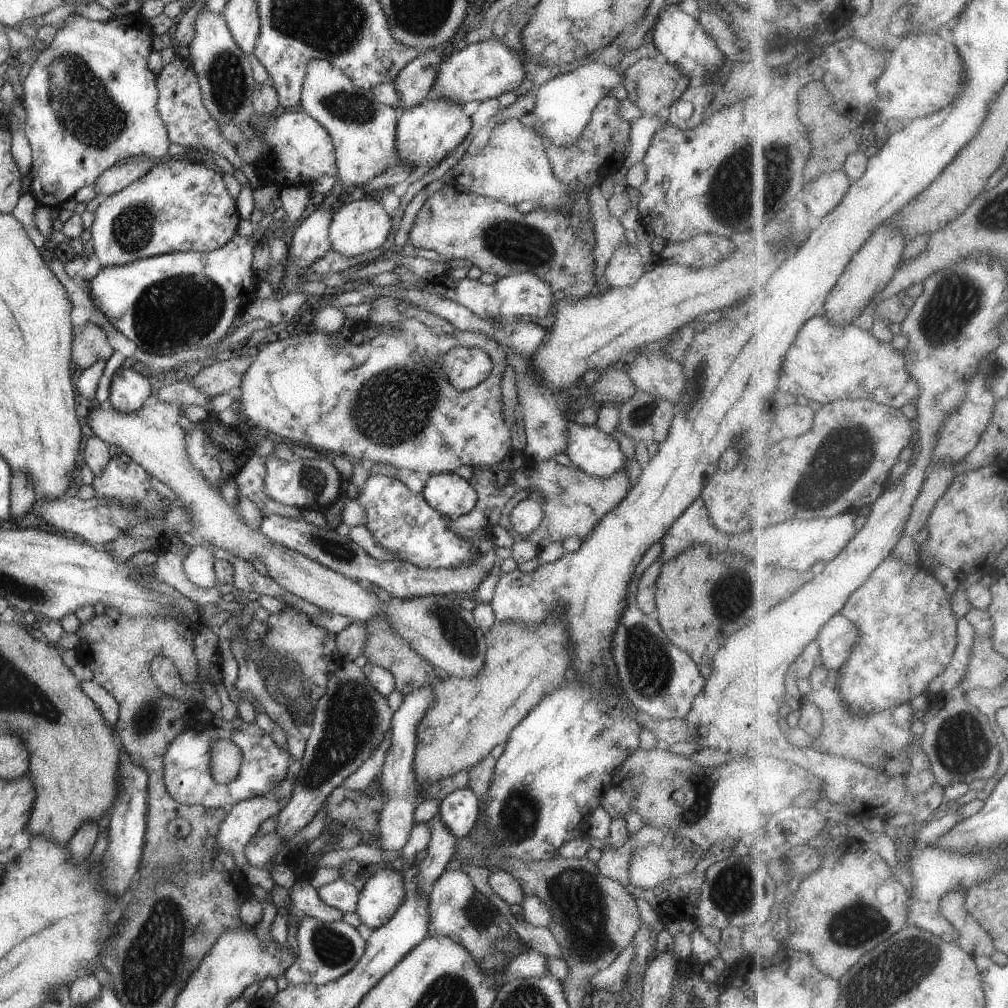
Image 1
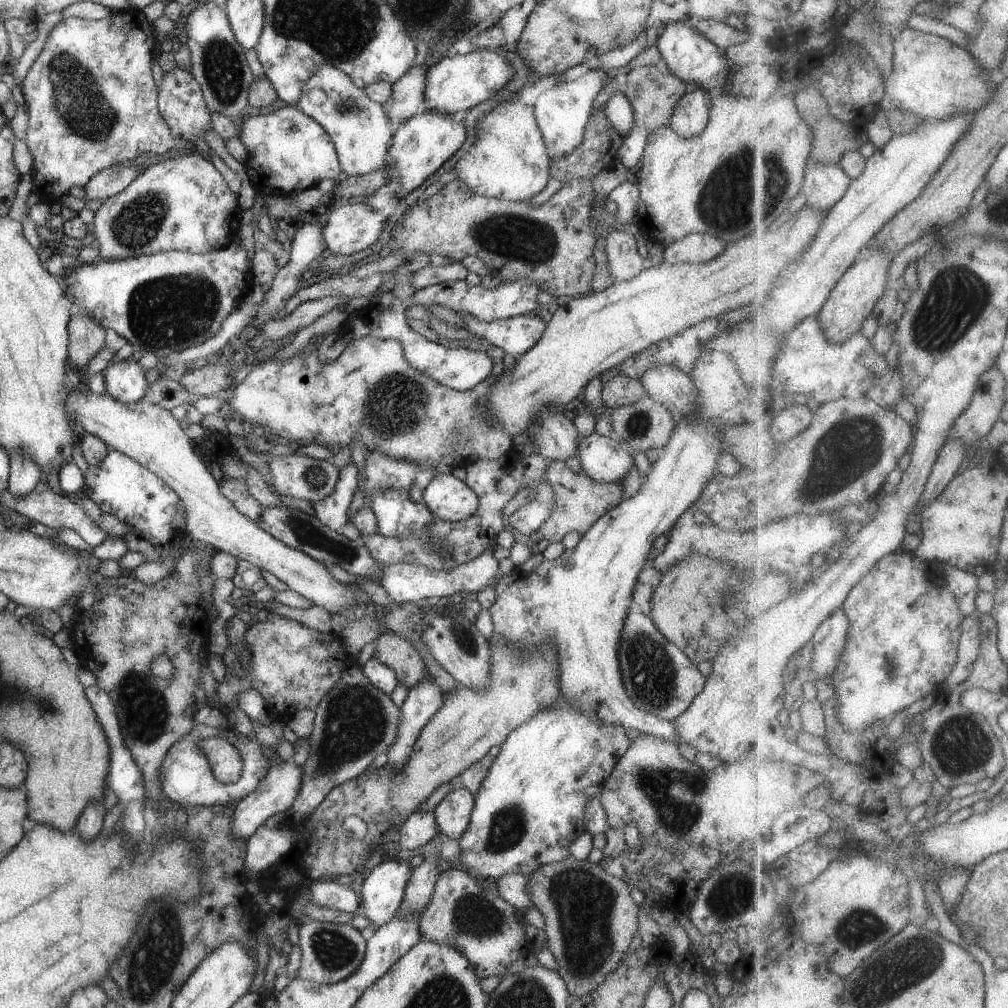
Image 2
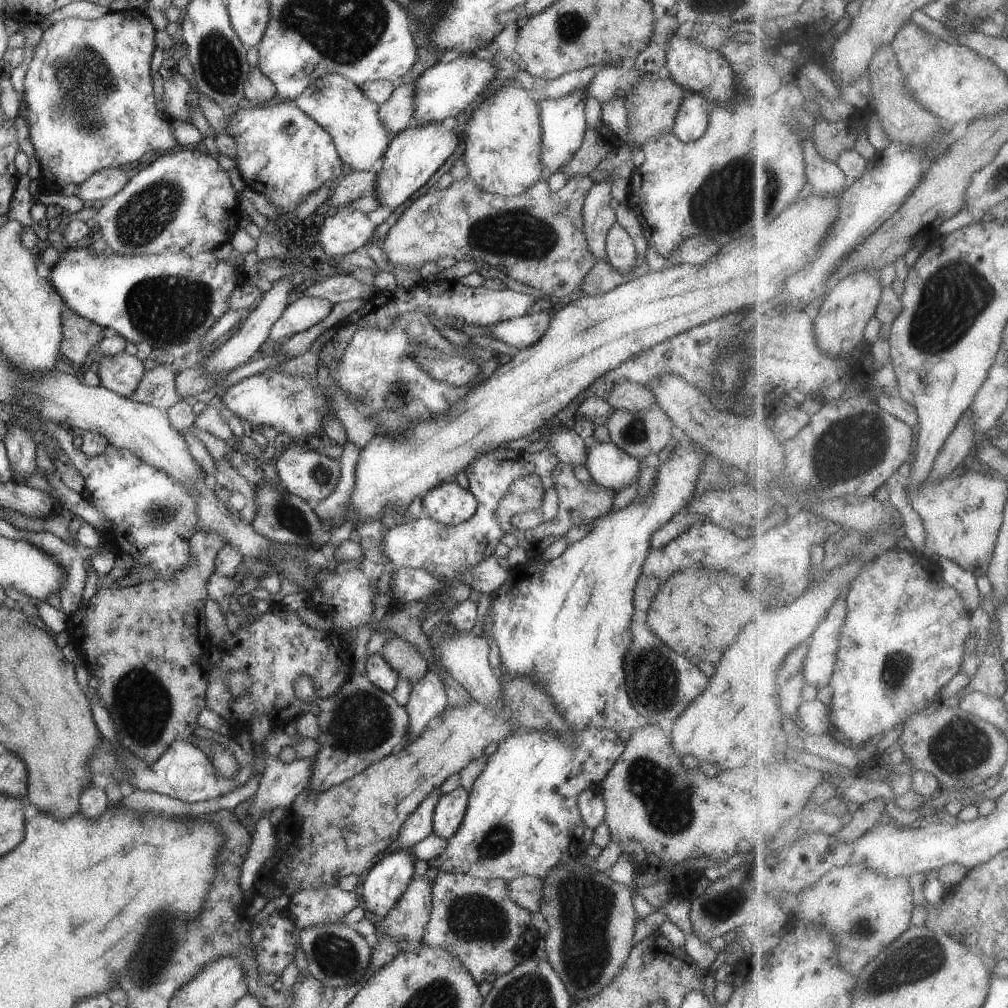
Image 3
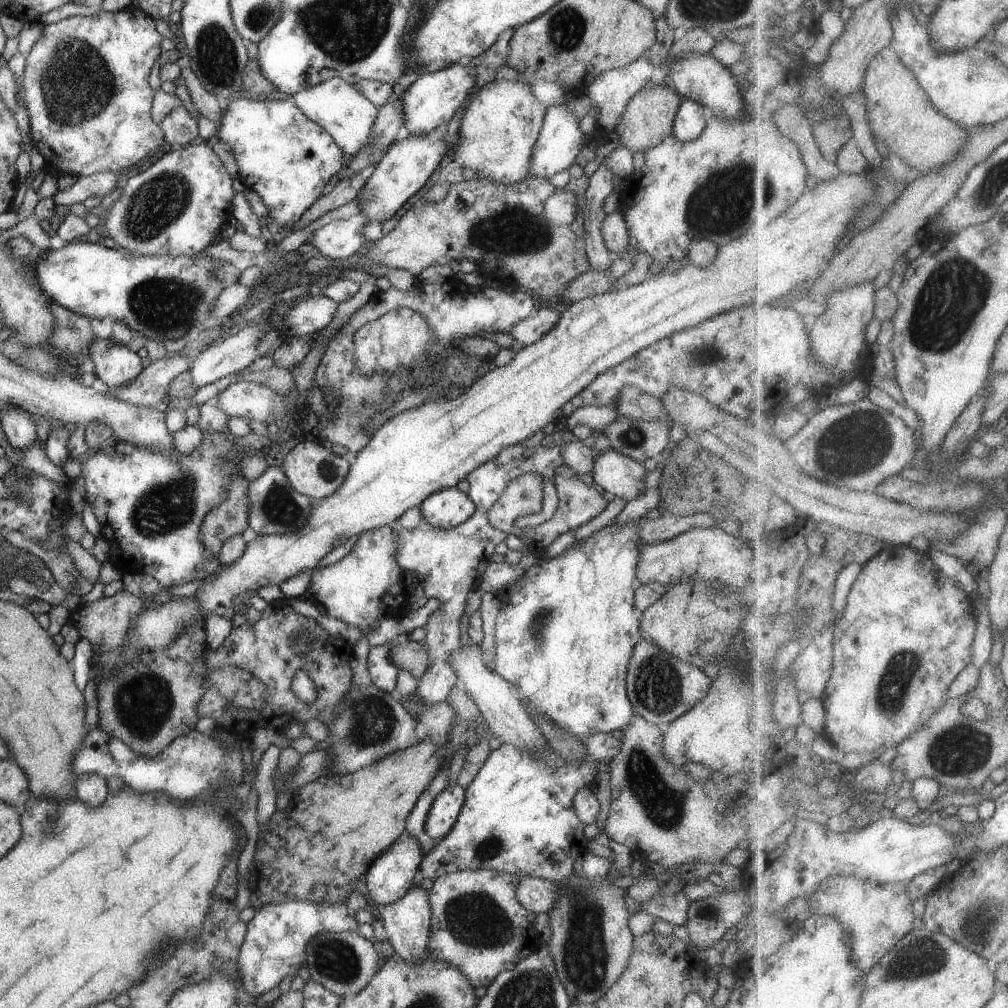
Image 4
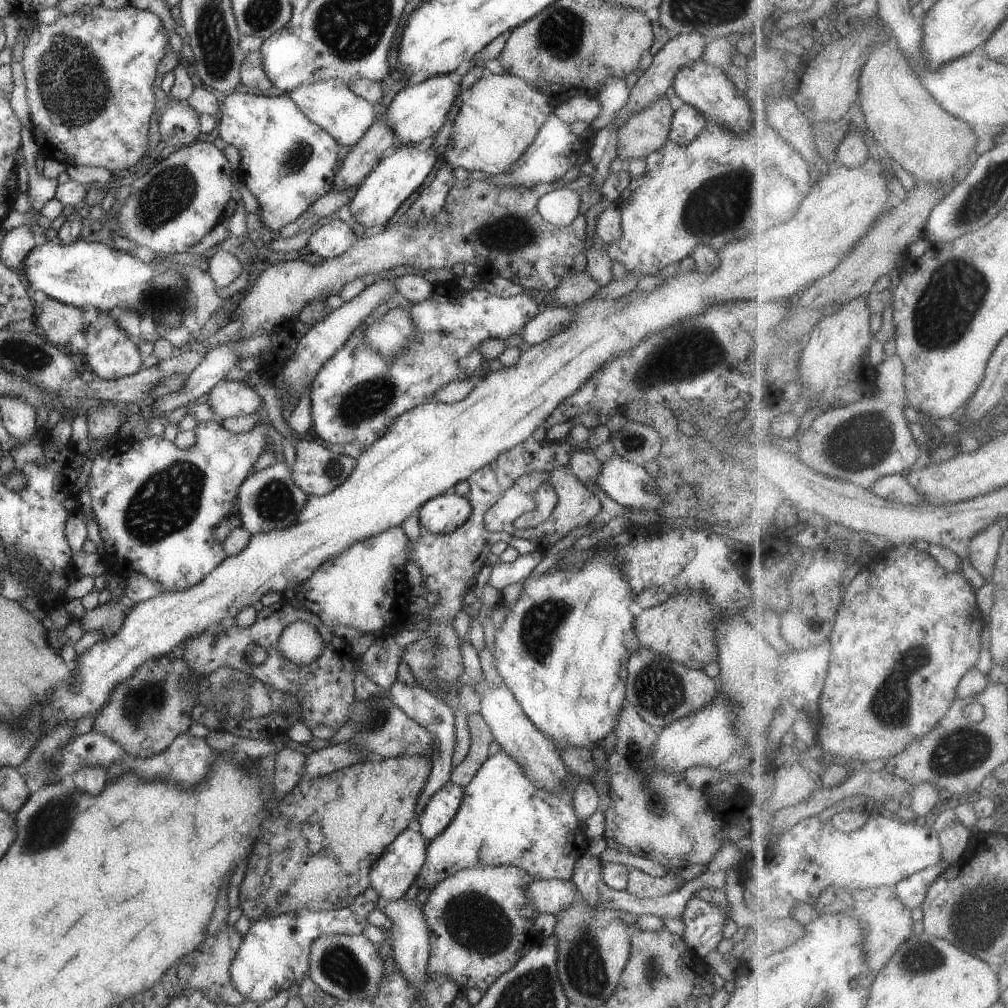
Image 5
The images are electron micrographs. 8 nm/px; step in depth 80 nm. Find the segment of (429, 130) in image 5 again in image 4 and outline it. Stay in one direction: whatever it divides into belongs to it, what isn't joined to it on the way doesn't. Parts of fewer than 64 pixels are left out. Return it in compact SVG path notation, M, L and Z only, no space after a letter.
M454 63L445 69L431 71L420 76L401 96L405 126L403 134L426 135L436 130L440 124L450 122L460 104L472 96L475 85L475 71L470 66Z

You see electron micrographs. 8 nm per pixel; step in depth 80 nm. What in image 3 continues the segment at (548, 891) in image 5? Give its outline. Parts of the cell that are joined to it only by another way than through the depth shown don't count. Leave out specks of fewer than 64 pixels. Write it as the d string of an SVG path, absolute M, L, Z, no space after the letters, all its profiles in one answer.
M524 875L510 879L508 882L509 897L518 906L525 908L531 913L538 913L543 901L542 879Z

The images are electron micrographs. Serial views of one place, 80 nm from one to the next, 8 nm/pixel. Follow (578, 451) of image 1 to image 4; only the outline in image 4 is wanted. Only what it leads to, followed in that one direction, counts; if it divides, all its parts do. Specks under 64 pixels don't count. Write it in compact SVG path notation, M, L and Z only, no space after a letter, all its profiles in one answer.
M610 448L595 457L592 478L612 497L618 496L627 503L644 494L646 472L644 464Z

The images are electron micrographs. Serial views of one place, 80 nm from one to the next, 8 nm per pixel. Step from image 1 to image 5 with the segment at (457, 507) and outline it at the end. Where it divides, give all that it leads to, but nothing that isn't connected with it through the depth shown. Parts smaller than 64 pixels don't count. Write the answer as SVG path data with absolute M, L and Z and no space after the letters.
M450 491L430 499L418 509L419 524L424 532L445 535L454 532L471 517L466 497Z

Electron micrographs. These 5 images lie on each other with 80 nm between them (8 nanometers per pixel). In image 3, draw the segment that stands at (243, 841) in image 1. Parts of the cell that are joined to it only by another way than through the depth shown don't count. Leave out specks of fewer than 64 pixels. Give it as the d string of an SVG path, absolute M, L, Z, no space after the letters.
M264 752L265 770L259 780L252 810L247 820L256 822L266 811L282 807L288 810L293 800L310 787L313 775L312 757L296 759L290 764Z

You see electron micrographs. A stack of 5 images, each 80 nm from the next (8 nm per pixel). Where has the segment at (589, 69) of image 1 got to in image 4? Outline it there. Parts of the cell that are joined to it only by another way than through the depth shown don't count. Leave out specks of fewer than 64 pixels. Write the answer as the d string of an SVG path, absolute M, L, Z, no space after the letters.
M565 104L548 107L538 140L535 142L534 153L529 162L530 176L550 180L558 172L575 169L575 160L582 150L585 136L580 129L579 122L580 119Z

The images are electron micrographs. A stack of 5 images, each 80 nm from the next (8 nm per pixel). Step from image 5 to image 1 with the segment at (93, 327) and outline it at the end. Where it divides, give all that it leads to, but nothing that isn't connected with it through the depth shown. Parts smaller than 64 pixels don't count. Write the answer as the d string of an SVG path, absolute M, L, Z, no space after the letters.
M120 368L113 374L109 388L109 399L114 409L123 413L142 408L144 401L152 394L148 377L132 369Z

